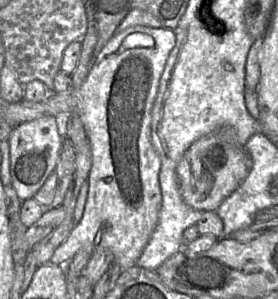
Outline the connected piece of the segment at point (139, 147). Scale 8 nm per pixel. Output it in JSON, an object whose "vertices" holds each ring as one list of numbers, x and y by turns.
{"vertices":[[134,26,115,33,98,54,85,82,69,94,49,94,41,103,48,114,64,117,77,113,84,125,91,150,92,166,88,177,89,192,82,219,67,239,55,250,50,263,70,262,80,250,110,249,114,262,122,270,137,264,159,221,162,194,159,185,161,160,151,140,151,114,160,77,176,42,173,30,165,27]]}

